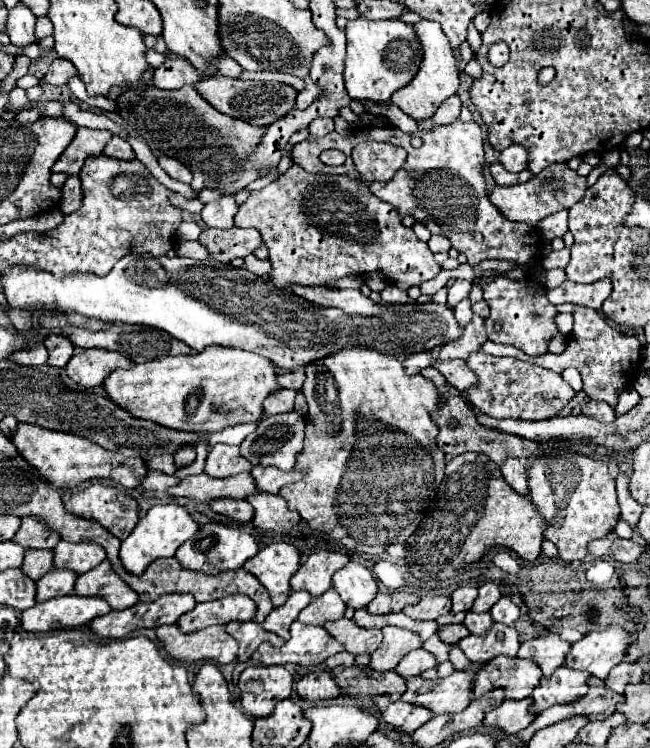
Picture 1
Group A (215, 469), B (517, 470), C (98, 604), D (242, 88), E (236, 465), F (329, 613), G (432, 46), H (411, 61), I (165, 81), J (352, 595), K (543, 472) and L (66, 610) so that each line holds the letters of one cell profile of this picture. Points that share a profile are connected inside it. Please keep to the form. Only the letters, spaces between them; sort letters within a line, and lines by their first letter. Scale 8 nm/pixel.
A E
B
C L
D
F
G
H
I
J
K

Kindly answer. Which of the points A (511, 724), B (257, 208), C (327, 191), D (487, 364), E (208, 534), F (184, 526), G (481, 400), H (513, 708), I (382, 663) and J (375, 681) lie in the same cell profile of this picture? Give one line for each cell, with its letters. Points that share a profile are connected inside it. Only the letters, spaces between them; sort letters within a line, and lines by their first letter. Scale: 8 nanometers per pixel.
A H
B C
D G
E
F
I
J

